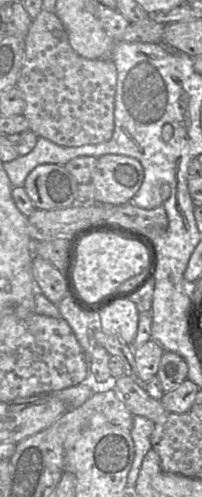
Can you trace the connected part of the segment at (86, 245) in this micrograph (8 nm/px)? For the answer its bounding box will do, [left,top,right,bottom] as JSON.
[73,232,153,304]

